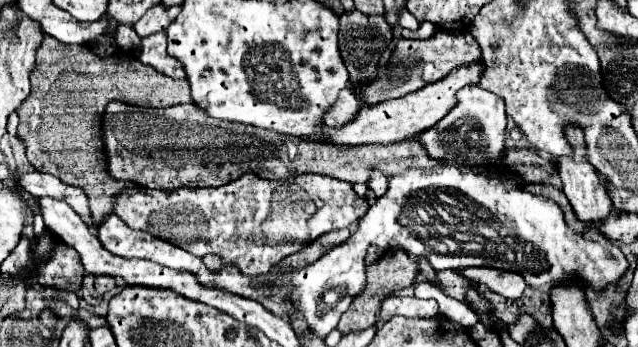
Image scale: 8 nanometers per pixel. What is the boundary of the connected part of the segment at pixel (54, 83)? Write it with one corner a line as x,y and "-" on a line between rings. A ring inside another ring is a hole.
45,36
43,44
37,50
37,62
31,70
31,94
23,100
23,104
17,108
19,114
19,128
17,138
23,142
27,160
41,172
55,174
61,178
61,182
67,182
69,186
79,186
85,190
89,198
89,210
95,224
103,224
103,218
113,212
113,200
115,194
119,194
123,188
135,188
133,182
115,180
107,170
107,166
101,166
103,160
103,144
101,144
101,118
105,114
105,106
111,100
133,104
133,106
145,106
145,108
167,108
177,104
191,104
191,88
187,80
171,80
169,76
163,76
155,72
151,66
139,64
139,60
131,54
123,54
123,50
117,50
121,54
99,58
93,54
93,50
87,44
69,46
53,36

